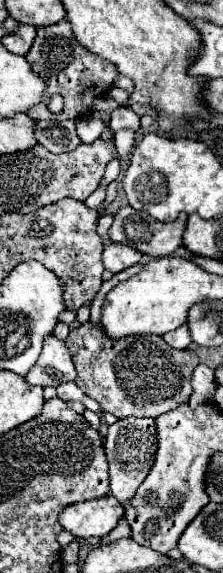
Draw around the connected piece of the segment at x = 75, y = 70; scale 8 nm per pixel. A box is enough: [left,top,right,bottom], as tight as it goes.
[26,19,118,119]

